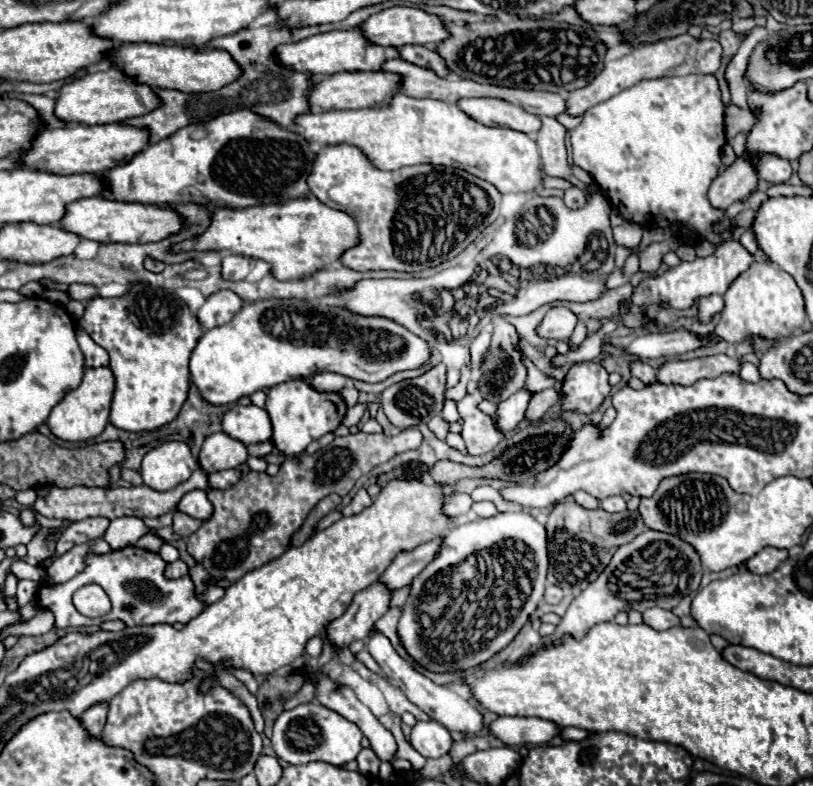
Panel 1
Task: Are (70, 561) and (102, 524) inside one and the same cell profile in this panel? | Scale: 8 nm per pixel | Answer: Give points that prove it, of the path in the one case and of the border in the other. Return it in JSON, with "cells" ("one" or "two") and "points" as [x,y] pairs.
{"cells":"two","points":[[55,558],[63,555],[76,545],[104,538]]}

